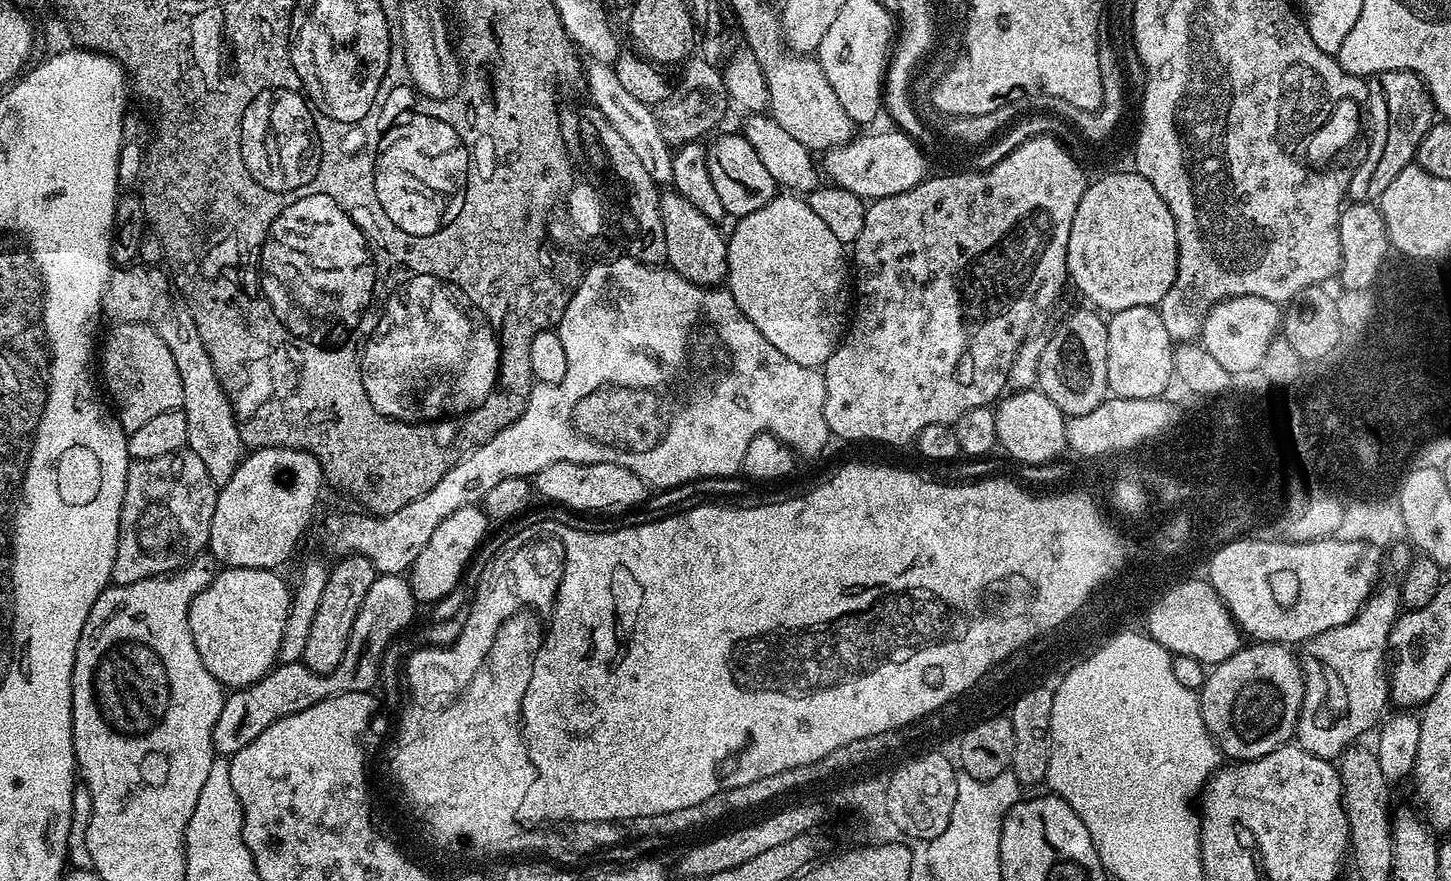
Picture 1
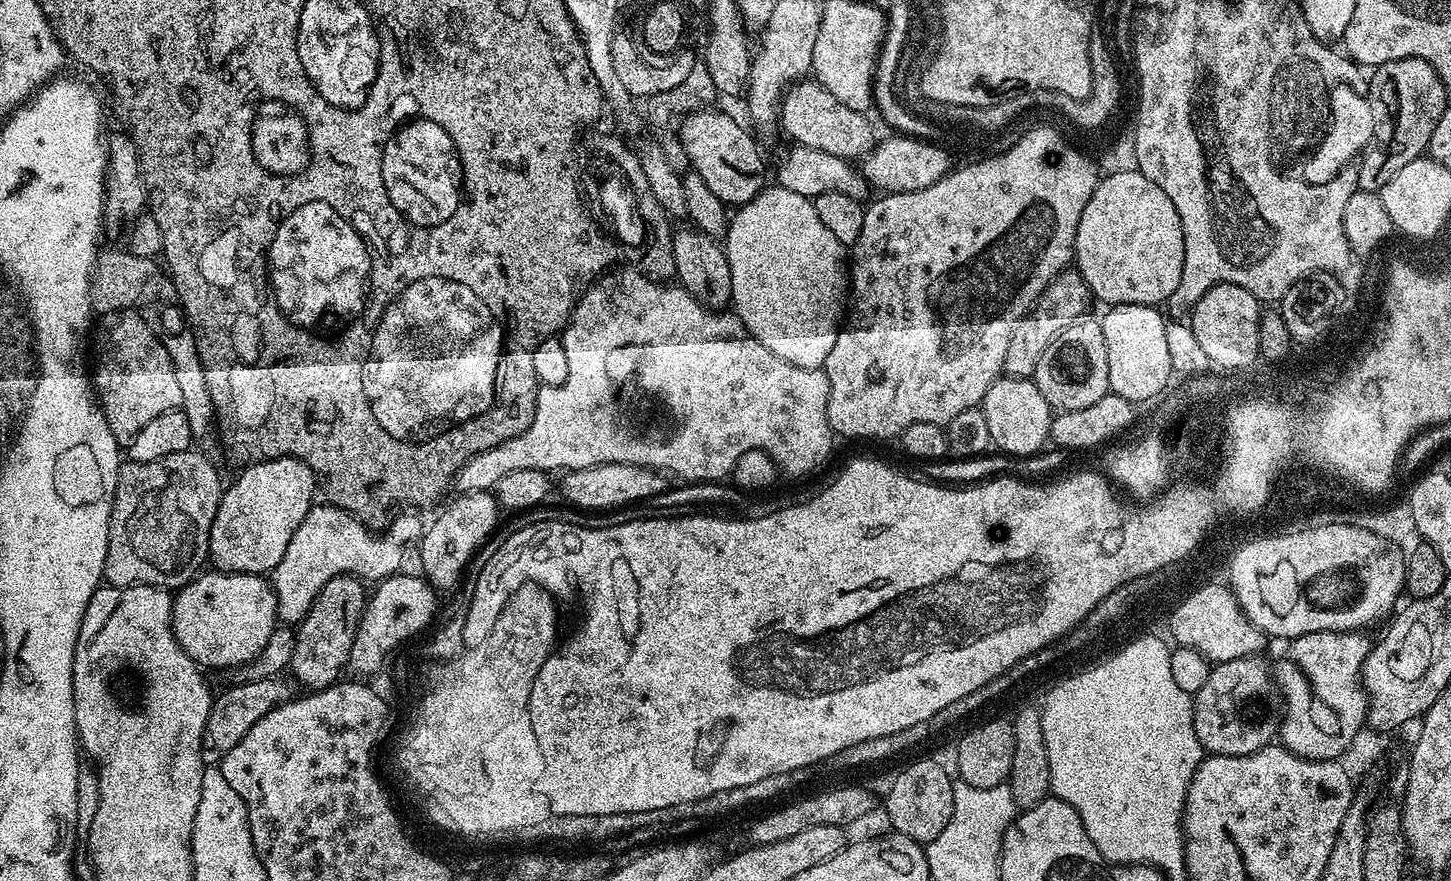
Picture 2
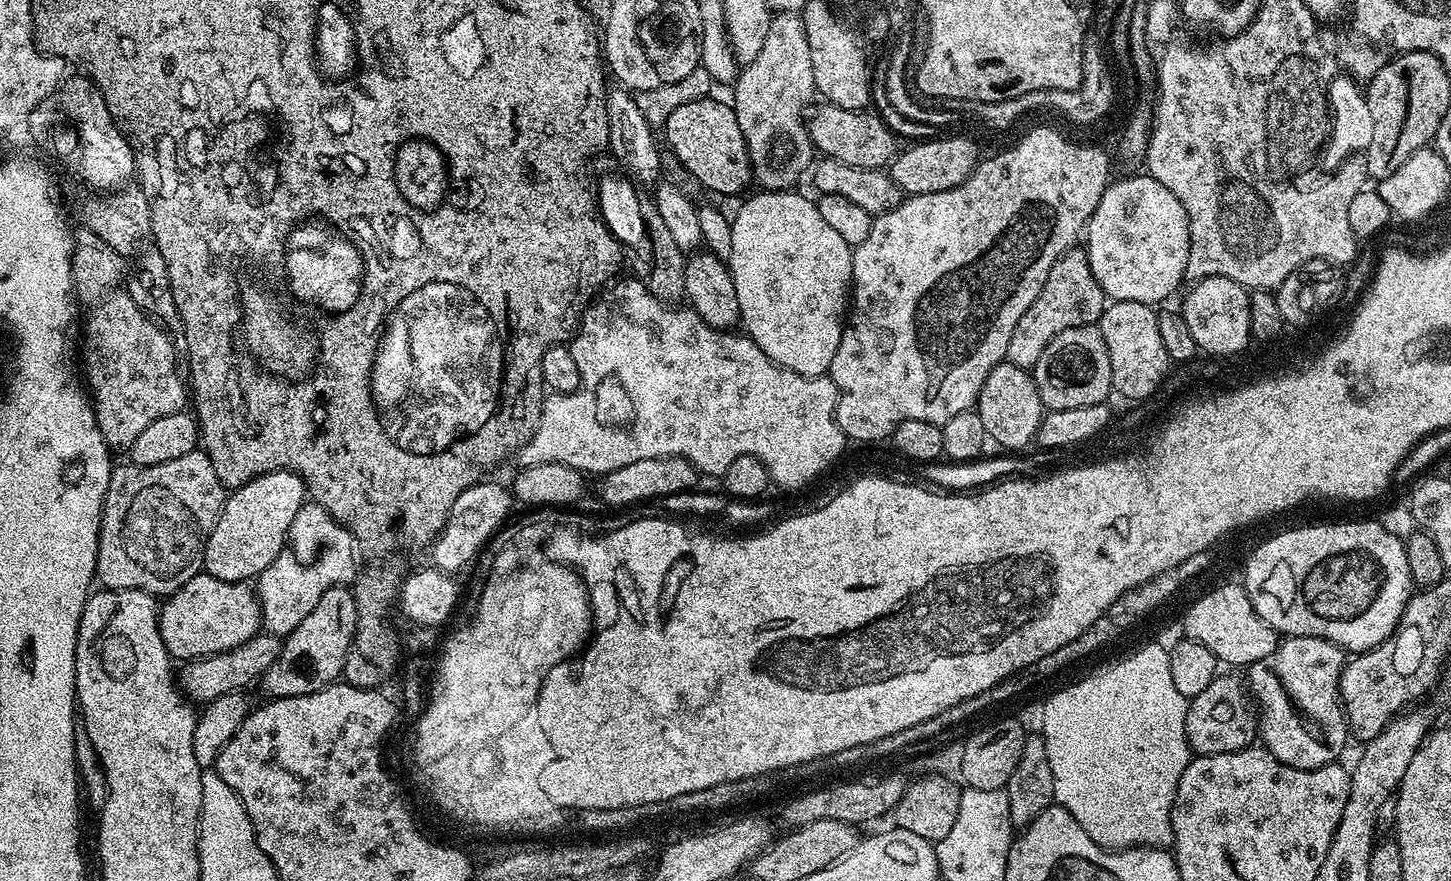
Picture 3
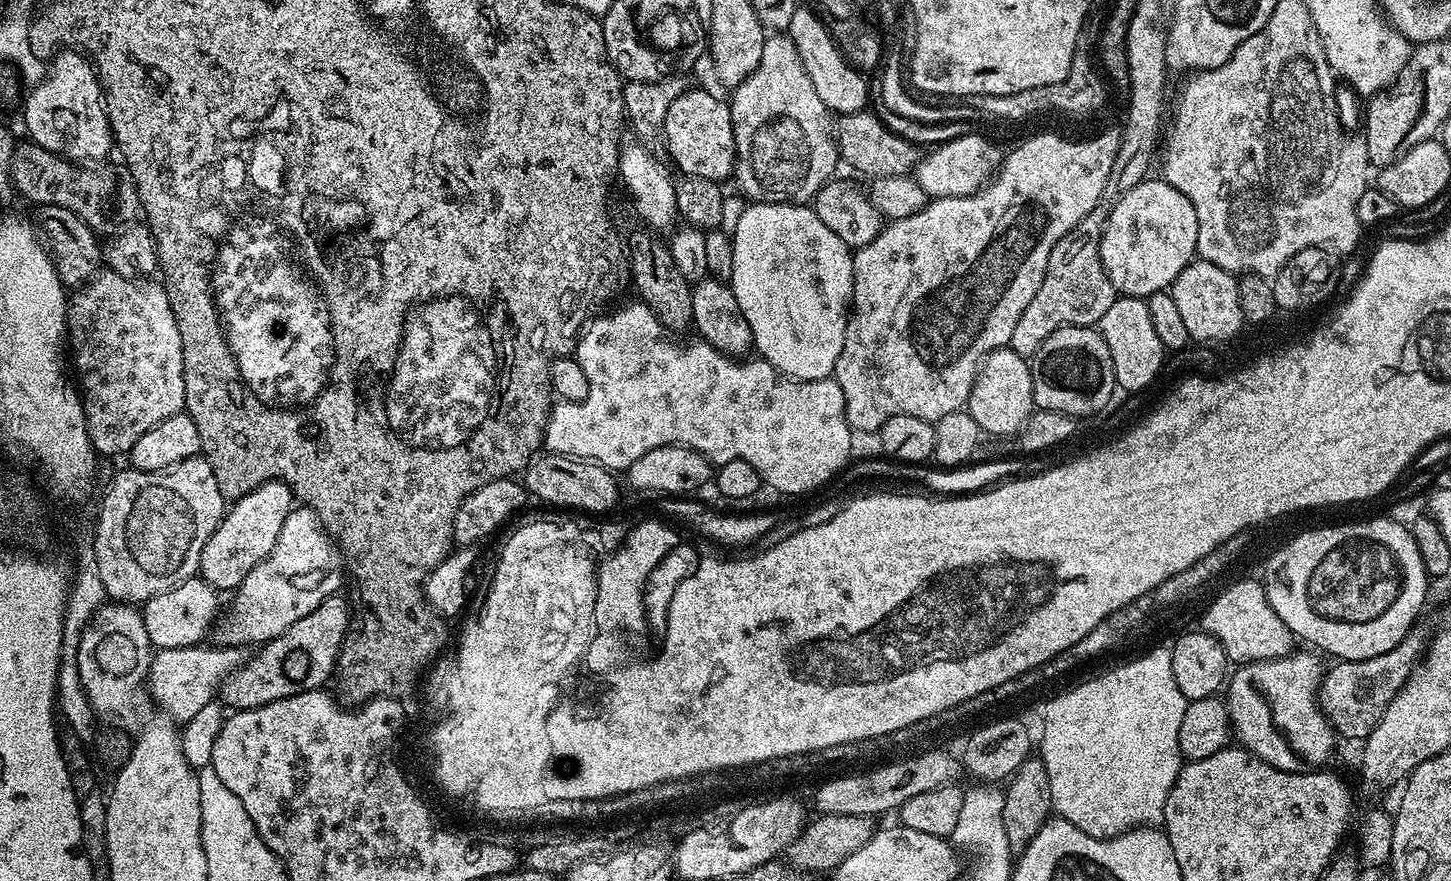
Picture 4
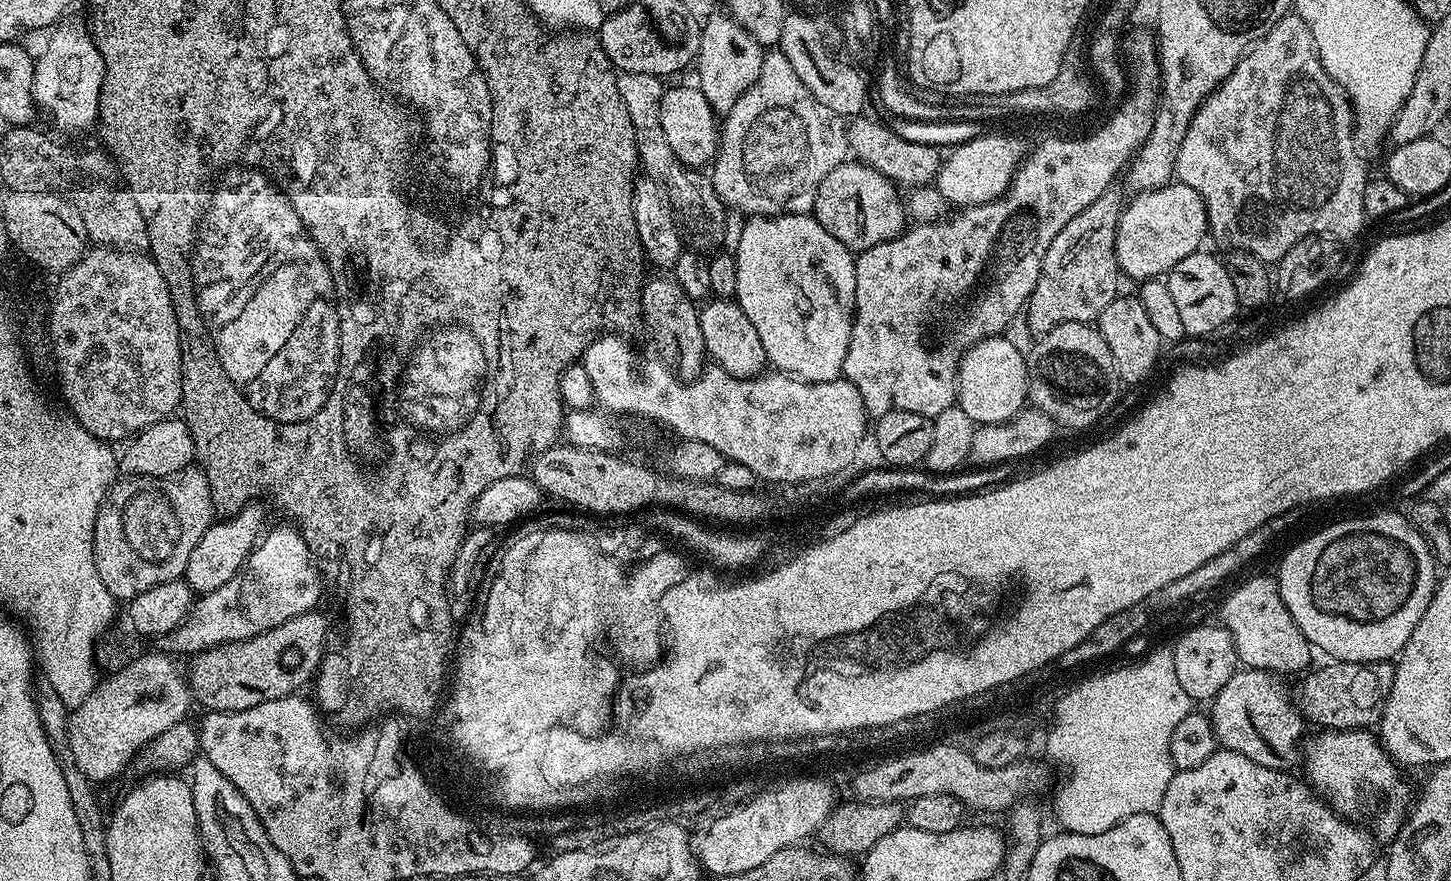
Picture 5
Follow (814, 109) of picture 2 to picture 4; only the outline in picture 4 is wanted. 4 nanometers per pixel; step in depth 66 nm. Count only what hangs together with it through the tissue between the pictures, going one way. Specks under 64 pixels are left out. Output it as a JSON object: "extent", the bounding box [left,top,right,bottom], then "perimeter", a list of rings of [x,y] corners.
{"extent":[834,111,922,178],"perimeter":[[[871,111],[852,112],[849,116],[840,116],[834,124],[834,139],[836,150],[841,161],[844,160],[856,172],[861,172],[867,178],[877,176],[907,176],[920,163],[922,155],[921,149],[913,144],[911,140],[902,138],[898,134],[891,132],[884,123],[878,119]]]}

